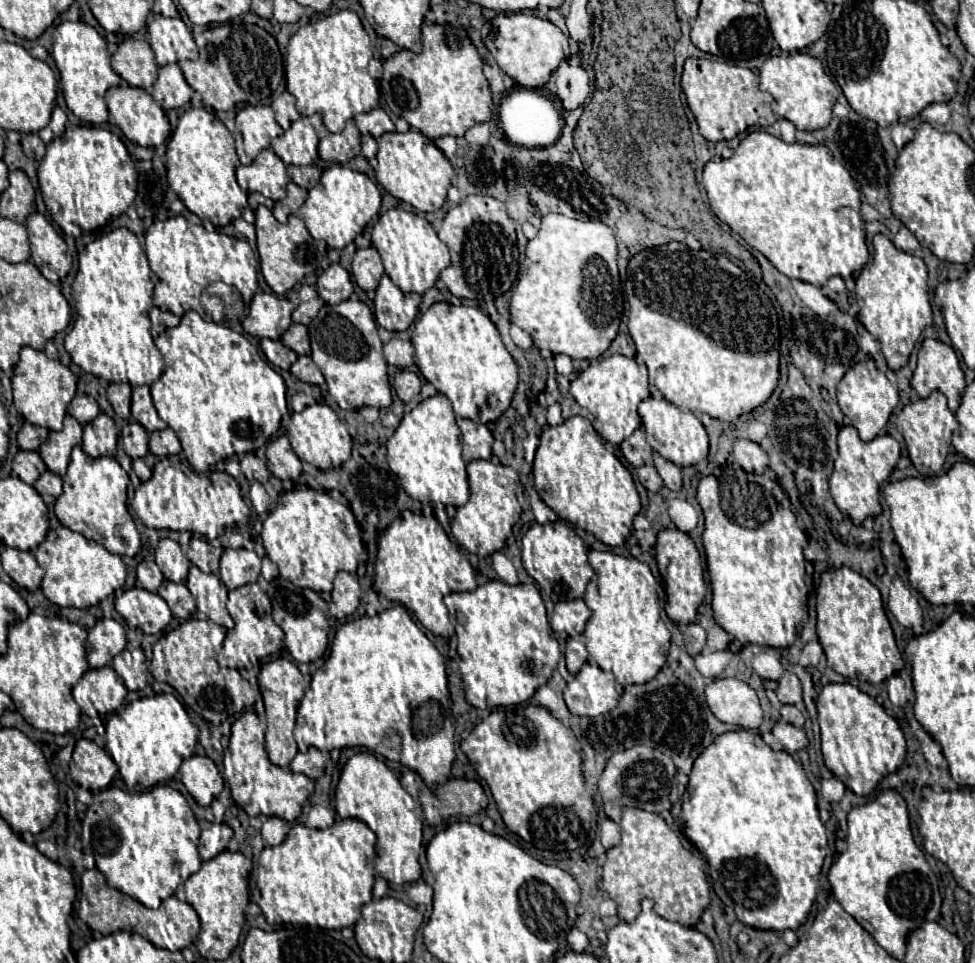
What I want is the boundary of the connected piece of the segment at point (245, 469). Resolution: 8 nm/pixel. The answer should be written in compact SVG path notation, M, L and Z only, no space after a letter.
M253 452L246 454L240 461L240 466L243 474L250 482L250 479L266 483L270 477L270 471L264 463L264 459L260 459Z

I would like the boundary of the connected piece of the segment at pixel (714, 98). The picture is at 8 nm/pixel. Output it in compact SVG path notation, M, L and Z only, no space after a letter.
M686 59L682 73L682 91L686 95L690 111L698 121L700 133L712 143L730 141L750 127L768 127L776 121L770 107L770 97L758 87L758 75L744 67L712 59Z

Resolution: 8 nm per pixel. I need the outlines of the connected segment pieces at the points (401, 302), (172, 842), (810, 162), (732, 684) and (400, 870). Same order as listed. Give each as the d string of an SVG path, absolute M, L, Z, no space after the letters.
M384 275L380 279L380 285L378 285L376 297L374 297L374 315L376 315L378 325L388 329L388 331L406 331L410 327L410 323L416 319L420 297L412 293L412 313L410 313L410 317L408 317L408 311L406 311L406 299L408 299L408 295L404 295L390 281L390 277Z
M168 785L154 786L152 789L140 793L122 791L122 789L116 789L116 787L108 787L108 789L100 791L98 795L94 795L94 803L92 803L92 805L88 807L88 811L86 811L86 817L84 817L84 821L82 821L82 835L80 835L84 853L86 853L86 855L90 853L90 855L94 857L96 867L104 873L108 887L114 887L114 889L118 889L118 891L130 895L132 899L140 901L144 907L150 907L150 909L158 909L160 903L162 903L164 899L168 899L168 897L174 893L174 889L176 889L176 873L174 873L174 869L172 869L174 865L184 865L184 869L176 869L176 871L182 871L184 875L192 875L192 873L196 873L196 871L200 869L202 861L200 861L198 849L196 849L196 847L198 847L198 837L200 837L200 827L198 827L198 821L196 821L192 809L190 809L186 797L184 797L180 791L176 791L176 789L172 789L172 787Z
M753 131L738 145L730 159L706 163L702 185L716 217L750 247L758 249L788 279L800 279L822 287L834 275L848 279L870 259L864 221L860 217L860 191L846 167L836 161L824 145L790 145L766 131Z
M734 677L714 679L706 687L706 701L714 717L722 723L756 729L762 723L762 709L756 691Z
M356 753L342 769L338 787L336 787L336 813L342 819L354 817L364 821L374 833L376 833L376 864L375 871L384 877L388 883L394 885L404 885L404 883L414 883L422 877L422 869L420 869L420 852L422 852L422 833L423 833L423 820L422 810L418 802L416 802L410 793L400 785L398 777L390 771L390 767L374 757L372 753Z

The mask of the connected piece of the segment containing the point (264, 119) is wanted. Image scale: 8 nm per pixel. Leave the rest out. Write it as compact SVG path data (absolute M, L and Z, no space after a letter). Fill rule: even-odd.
M248 105L236 115L236 131L233 136L235 149L242 165L250 165L262 149L268 149L272 139L284 131L274 119L274 111L268 105Z

